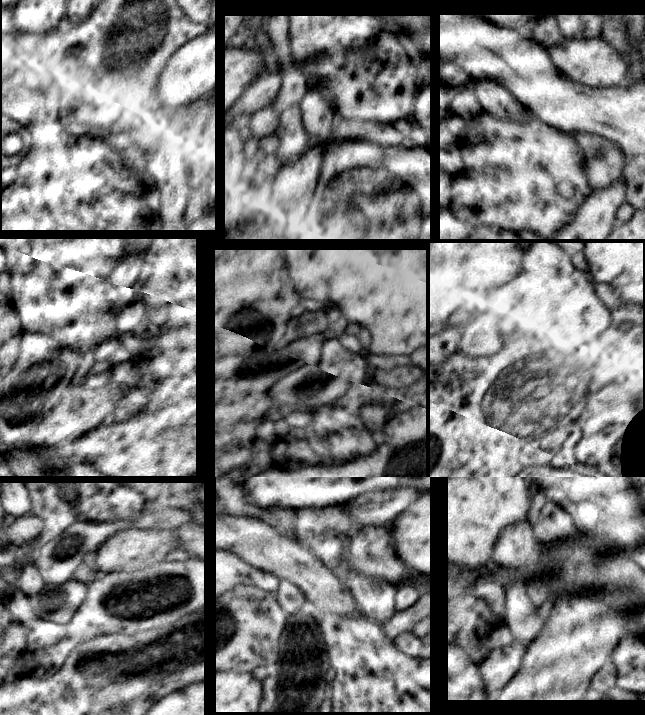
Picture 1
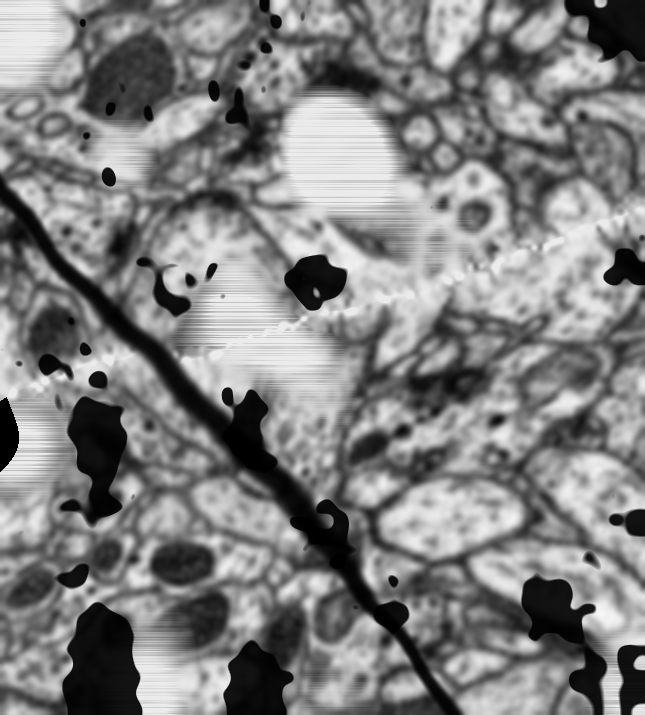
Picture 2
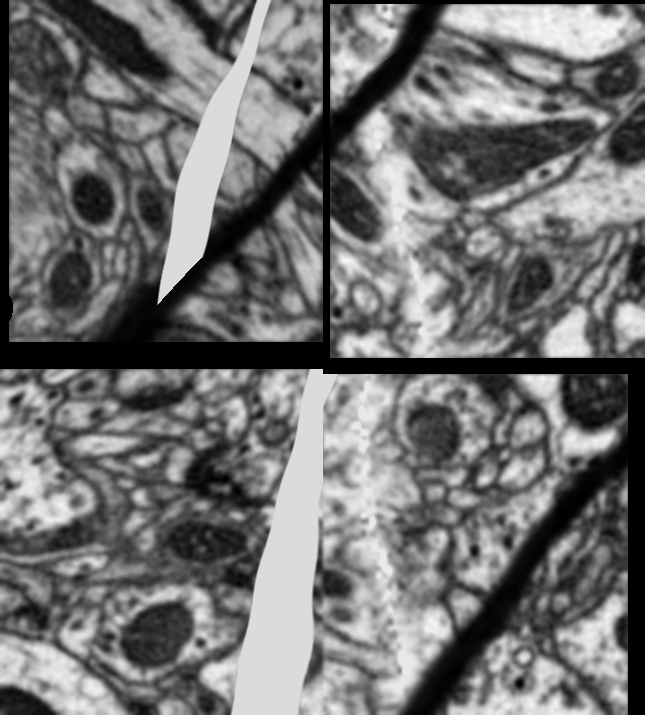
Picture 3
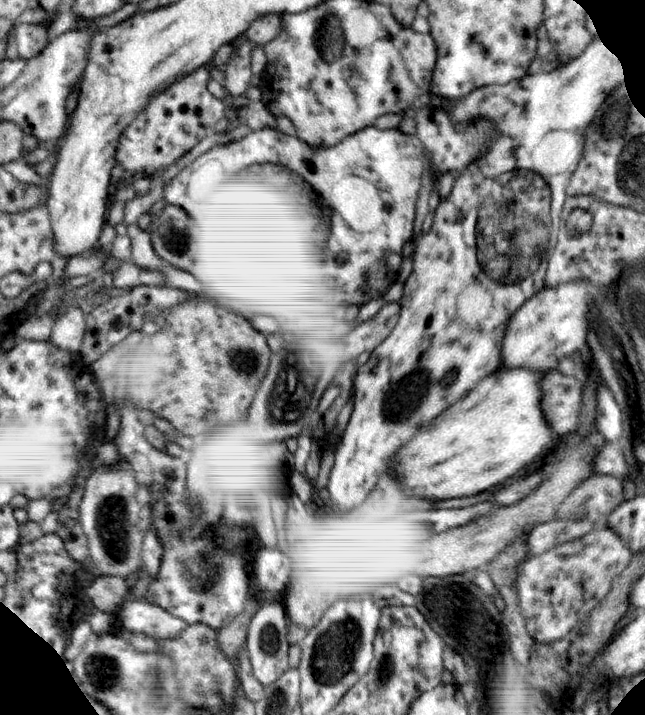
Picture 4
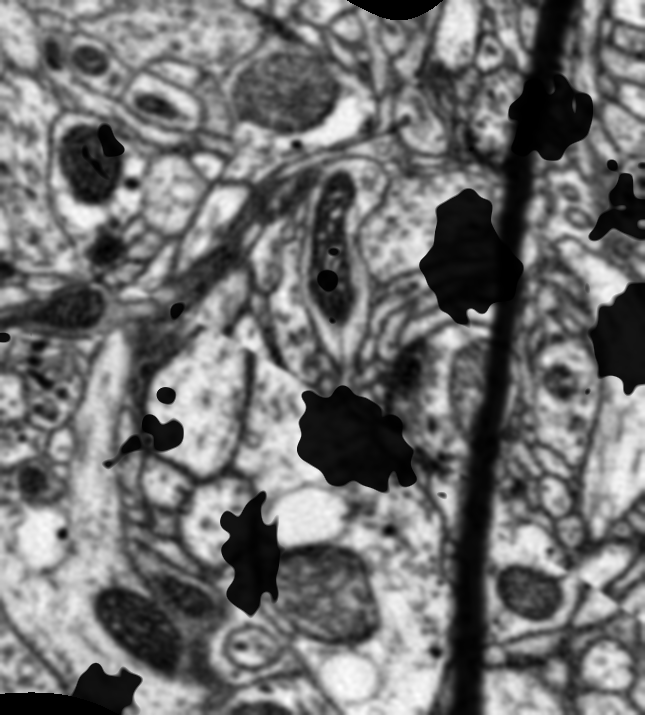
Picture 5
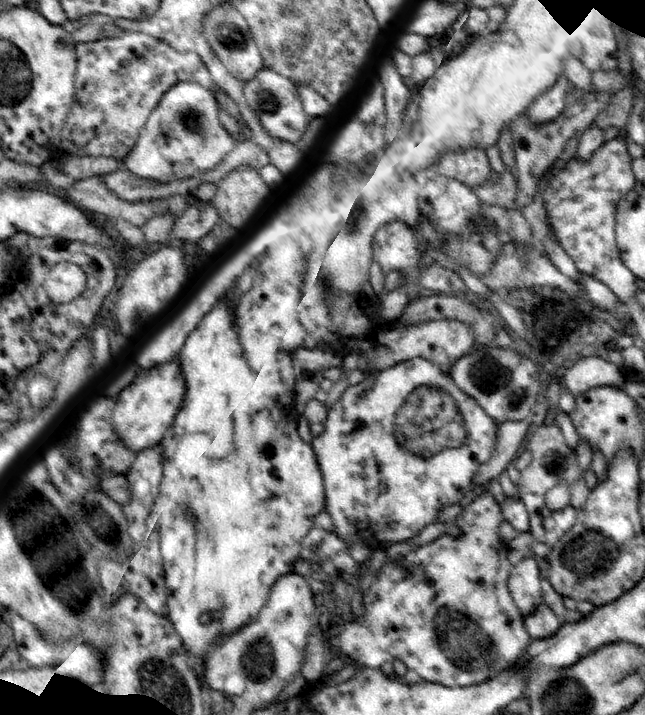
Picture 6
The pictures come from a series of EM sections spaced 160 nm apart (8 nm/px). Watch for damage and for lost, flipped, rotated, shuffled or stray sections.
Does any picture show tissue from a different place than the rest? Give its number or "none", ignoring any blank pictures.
none

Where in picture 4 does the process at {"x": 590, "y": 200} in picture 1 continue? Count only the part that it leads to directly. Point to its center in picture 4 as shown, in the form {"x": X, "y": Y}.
{"x": 405, "y": 0}

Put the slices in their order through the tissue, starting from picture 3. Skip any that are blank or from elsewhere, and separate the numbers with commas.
3, 6, 5, 4, 1, 2

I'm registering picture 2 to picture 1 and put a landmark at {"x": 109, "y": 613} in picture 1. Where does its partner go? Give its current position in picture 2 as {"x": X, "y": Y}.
{"x": 142, "y": 574}

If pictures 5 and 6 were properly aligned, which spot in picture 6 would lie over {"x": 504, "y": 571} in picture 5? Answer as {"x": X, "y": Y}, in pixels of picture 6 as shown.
{"x": 436, "y": 607}

